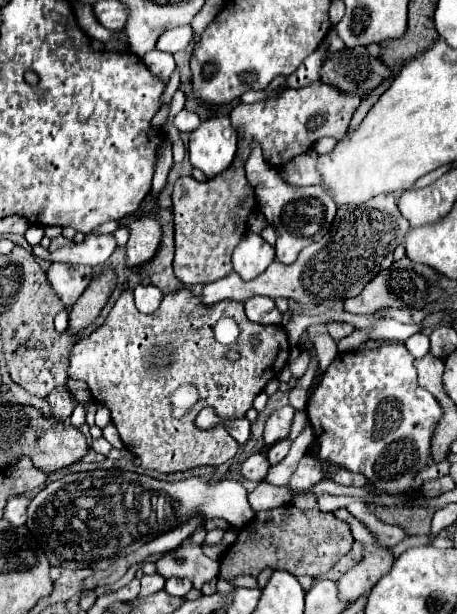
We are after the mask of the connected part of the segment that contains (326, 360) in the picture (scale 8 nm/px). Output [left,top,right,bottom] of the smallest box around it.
[315,333,337,373]

